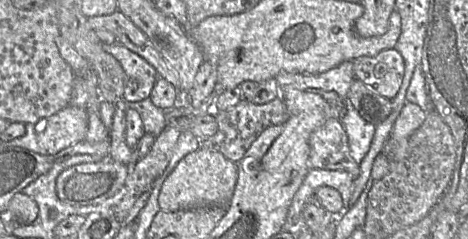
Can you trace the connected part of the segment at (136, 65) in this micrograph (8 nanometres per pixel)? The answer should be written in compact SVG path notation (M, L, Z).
M116 42L102 44L103 49L114 56L123 67L127 76L123 100L125 102L139 102L149 98L158 74L153 66L138 54Z

